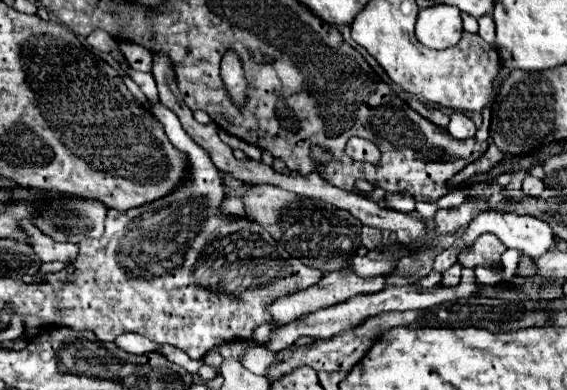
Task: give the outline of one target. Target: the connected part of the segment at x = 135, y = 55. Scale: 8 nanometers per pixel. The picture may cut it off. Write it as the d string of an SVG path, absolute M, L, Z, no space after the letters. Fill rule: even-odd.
M118 41L122 53L130 61L130 67L136 71L150 71L152 69L152 53L144 51L144 47L136 47L134 43L128 41Z

